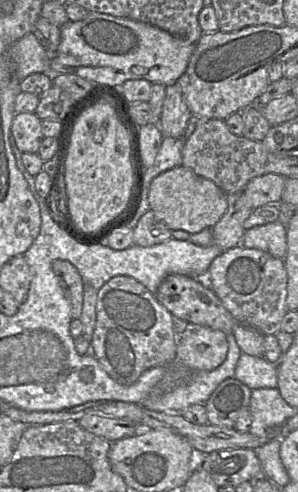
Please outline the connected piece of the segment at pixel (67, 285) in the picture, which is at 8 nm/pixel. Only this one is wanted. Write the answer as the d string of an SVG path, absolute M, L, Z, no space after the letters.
M55 260L52 267L70 306L72 320L80 319L83 310L84 281L79 271L67 260Z

